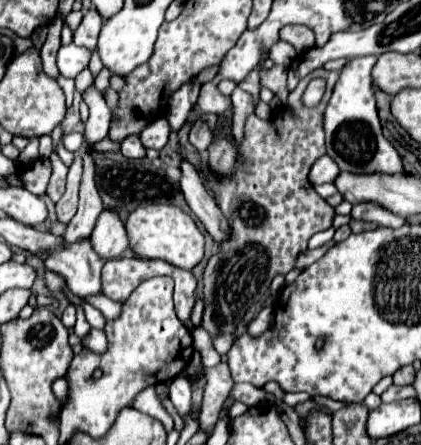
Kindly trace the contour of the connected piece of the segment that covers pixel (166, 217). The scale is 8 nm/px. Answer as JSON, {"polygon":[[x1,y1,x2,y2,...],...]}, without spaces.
{"polygon":[[149,204,143,208,135,208,125,218,125,230,127,230,129,246,139,258,167,260,169,264,175,264,177,268,183,270,191,270,203,258,205,238,195,226,195,222,191,220,191,216,177,206]]}

